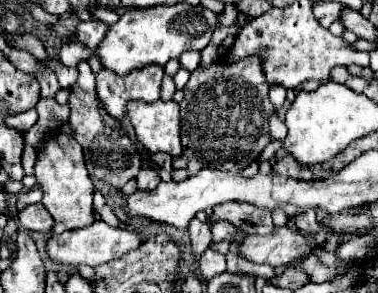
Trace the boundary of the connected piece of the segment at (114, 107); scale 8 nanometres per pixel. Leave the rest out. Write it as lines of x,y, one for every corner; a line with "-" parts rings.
91,57
91,61
87,63
91,65
91,71
97,77
99,99
103,101
111,117
121,119
125,115
125,105
131,99
141,99
147,103
159,99
159,87
163,79
161,65
147,65
143,69
137,69
135,73
129,73
127,77
119,77
117,73
103,69
103,65
95,61
95,57

